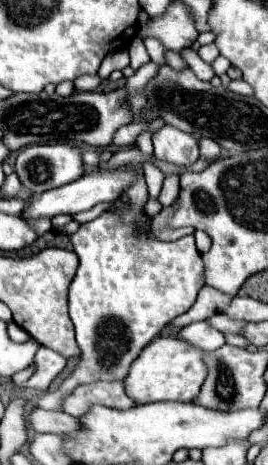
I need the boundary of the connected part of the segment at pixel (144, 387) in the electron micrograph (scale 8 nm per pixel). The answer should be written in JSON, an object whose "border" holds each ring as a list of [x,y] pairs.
{"border":[[[163,334],[157,336],[149,346],[143,348],[139,358],[133,362],[129,376],[125,378],[127,394],[137,404],[149,404],[159,400],[181,400],[191,402],[199,396],[201,384],[207,376],[207,366],[203,362],[205,352],[187,340],[183,340],[179,334]]]}

